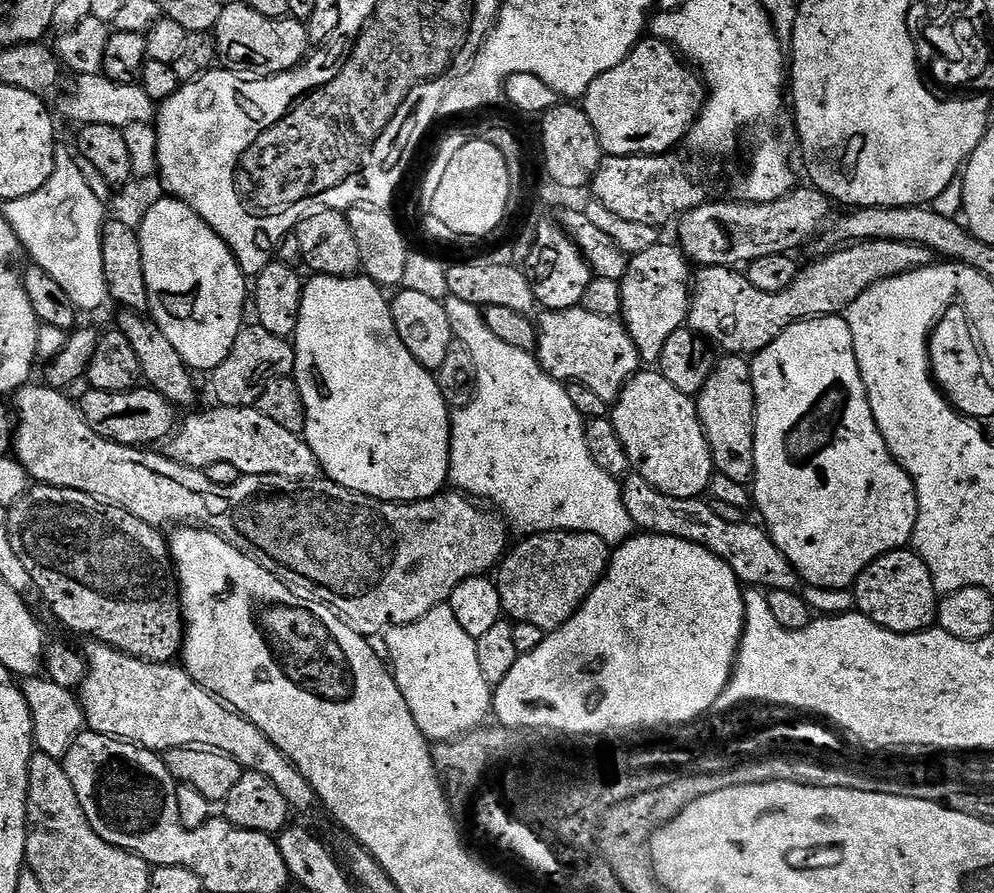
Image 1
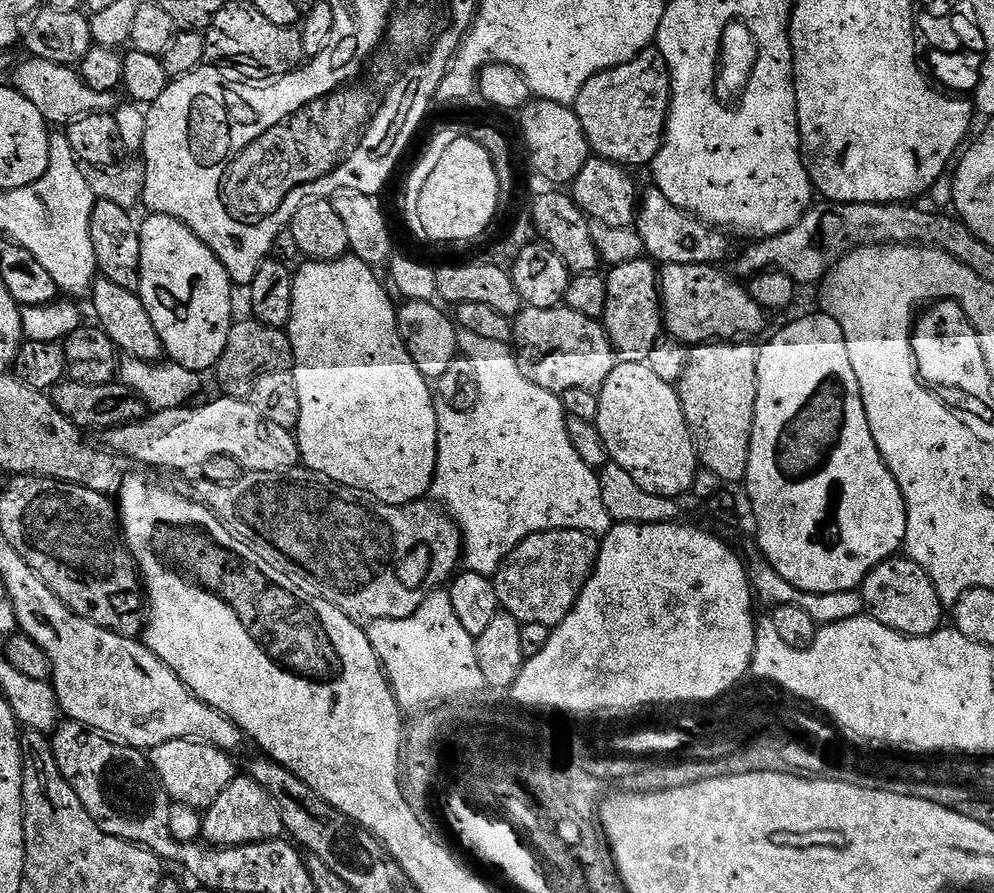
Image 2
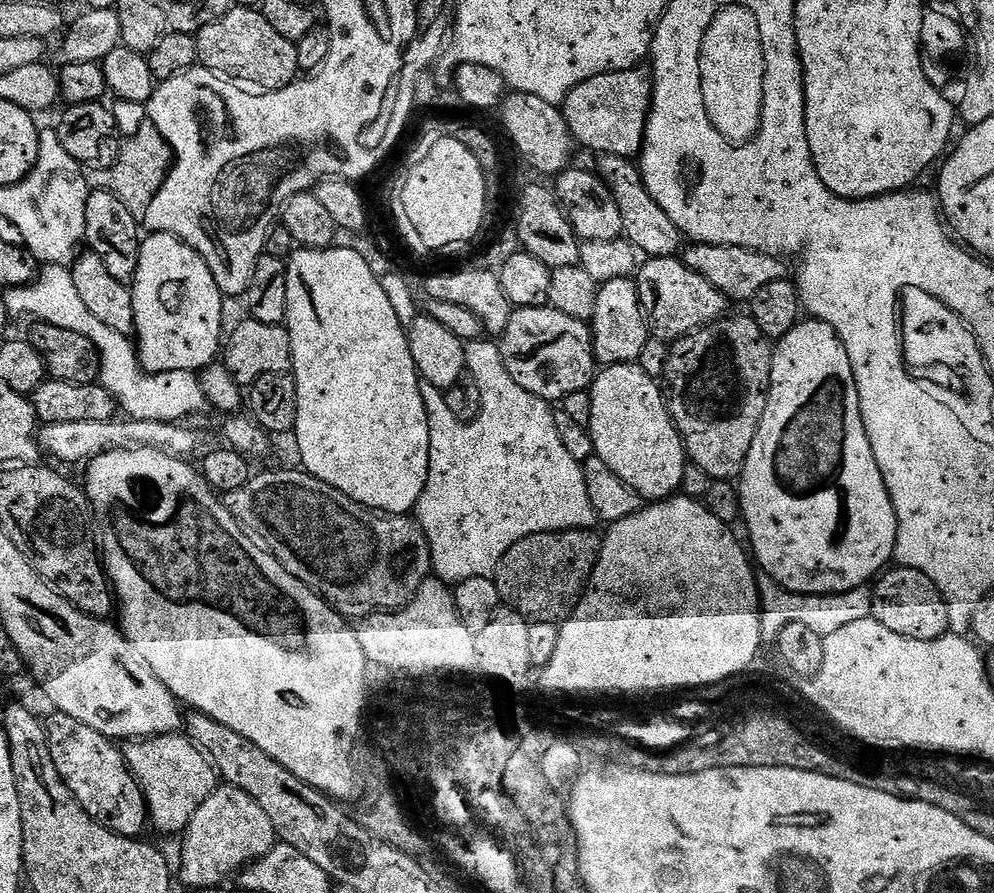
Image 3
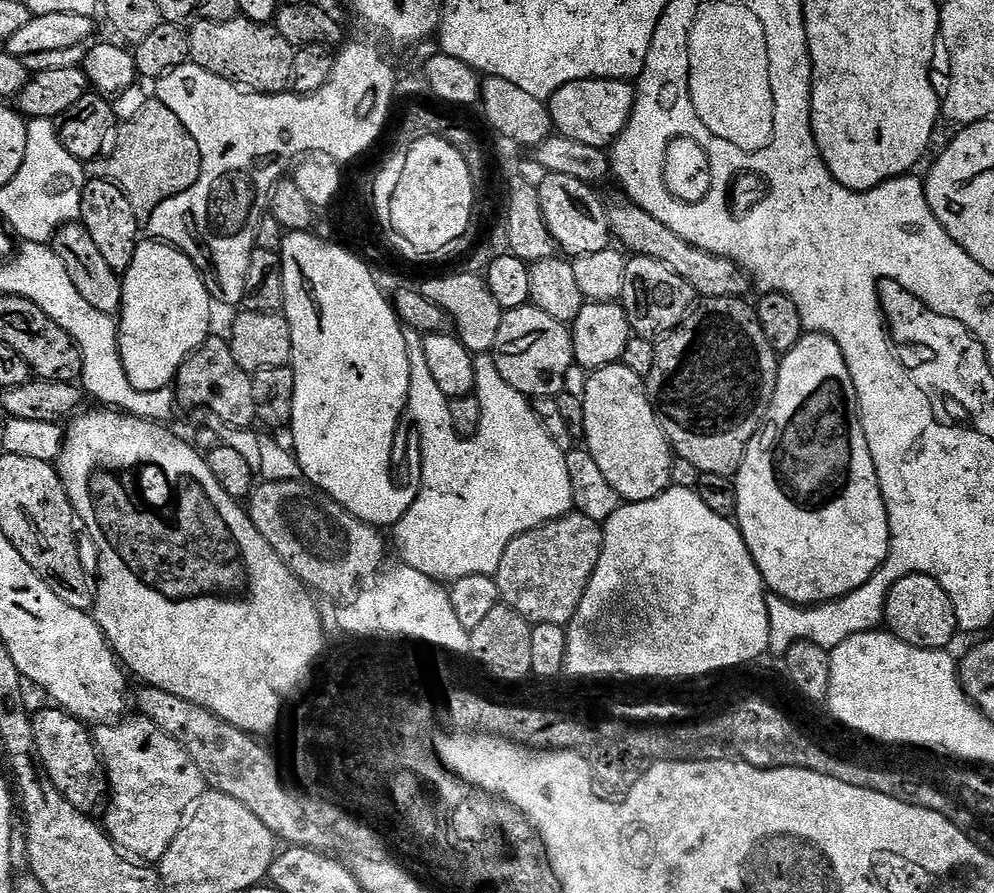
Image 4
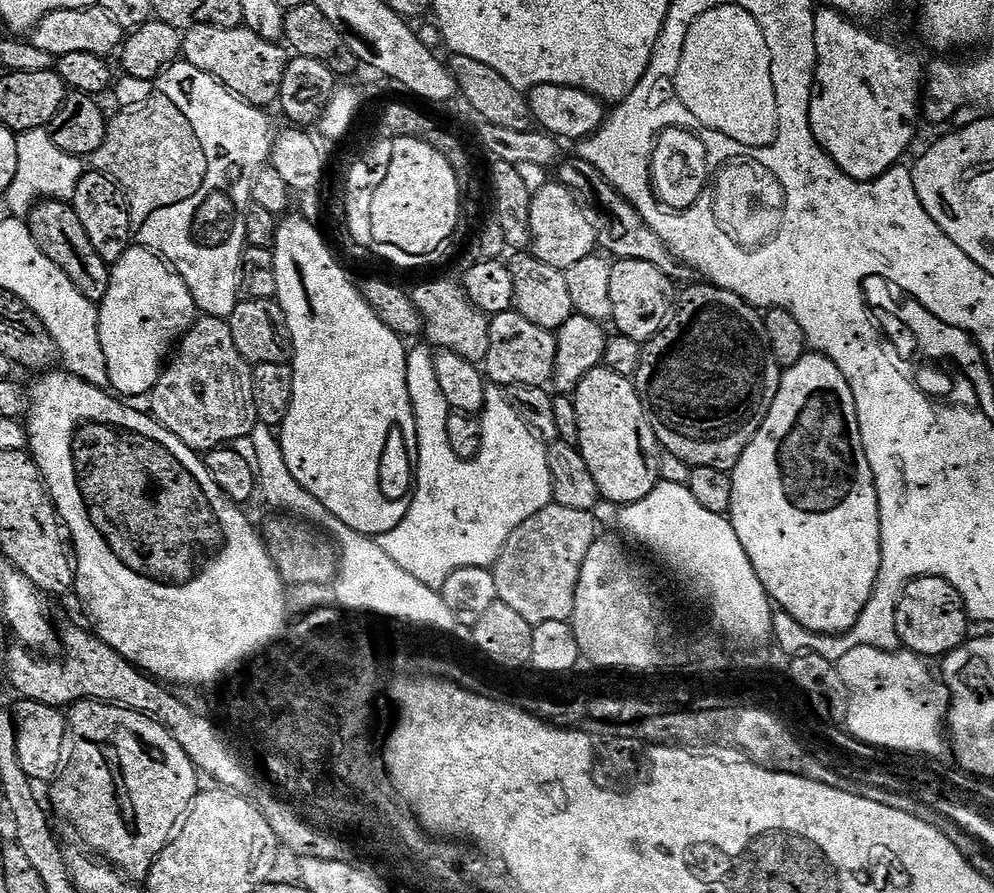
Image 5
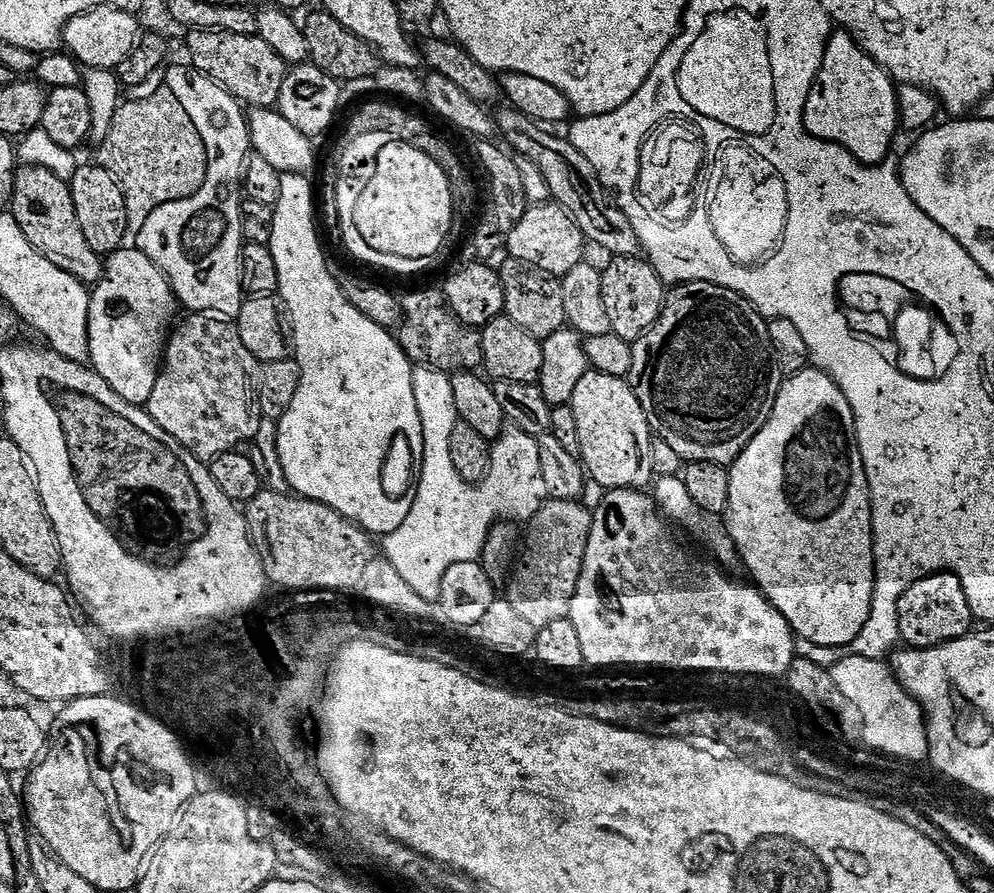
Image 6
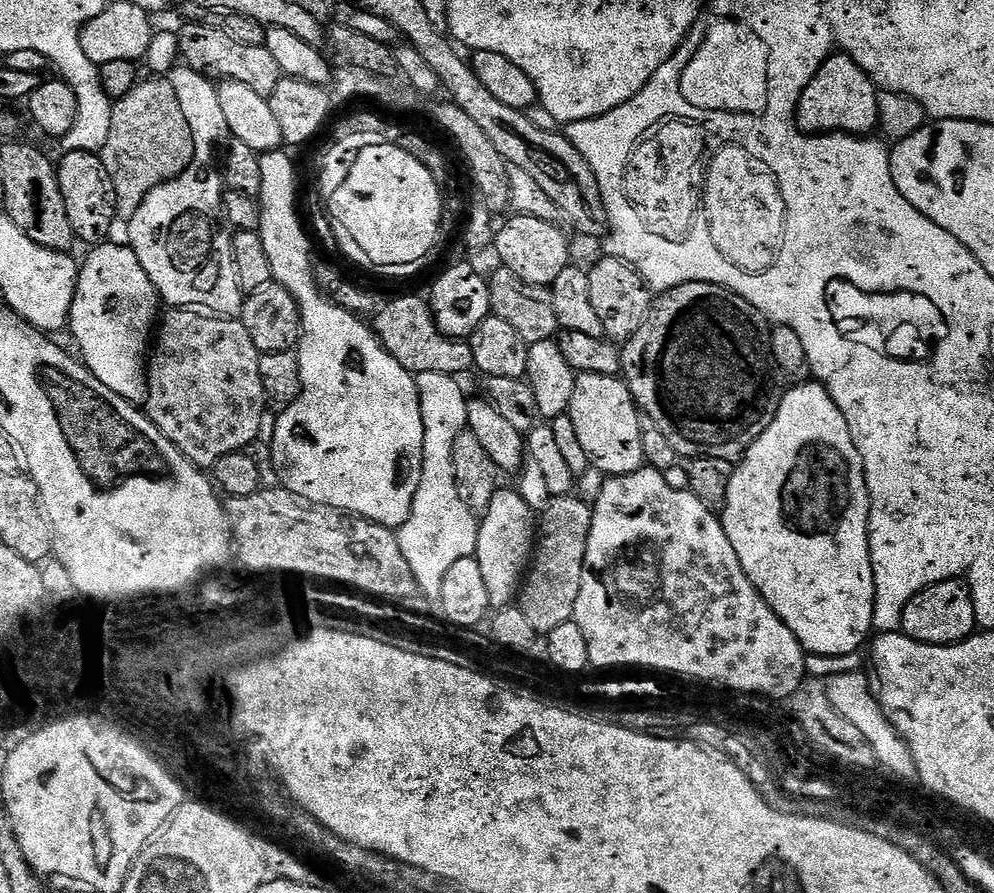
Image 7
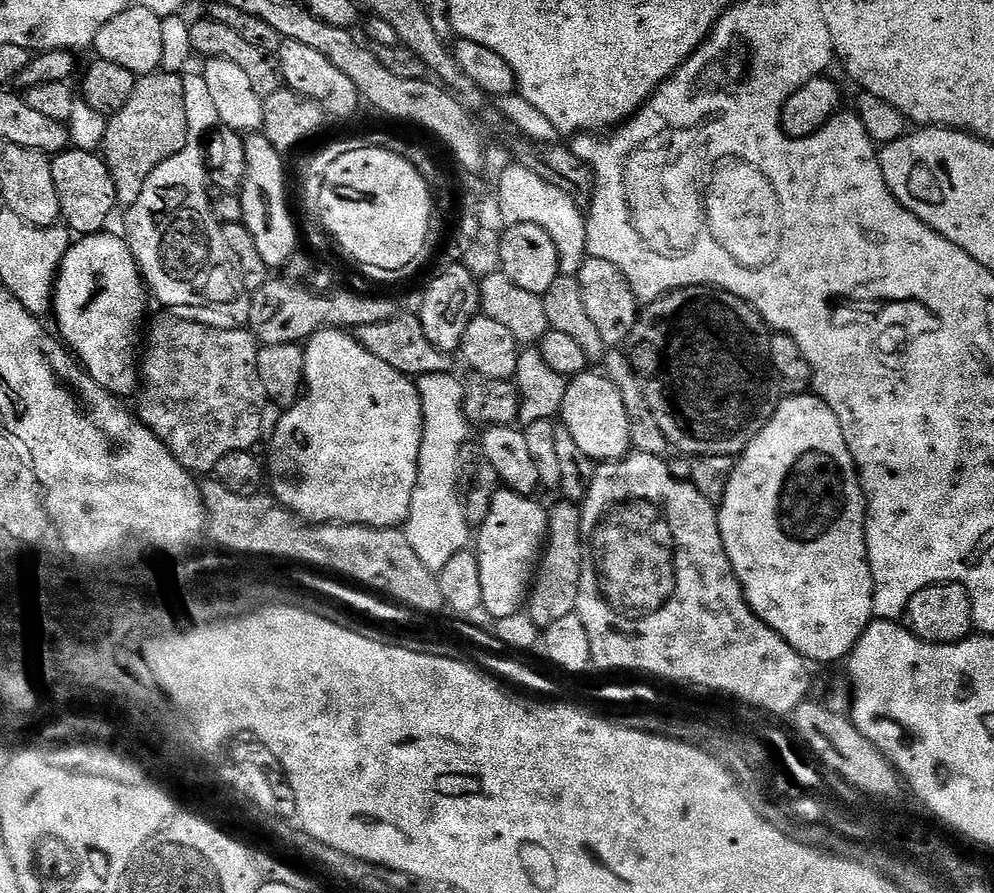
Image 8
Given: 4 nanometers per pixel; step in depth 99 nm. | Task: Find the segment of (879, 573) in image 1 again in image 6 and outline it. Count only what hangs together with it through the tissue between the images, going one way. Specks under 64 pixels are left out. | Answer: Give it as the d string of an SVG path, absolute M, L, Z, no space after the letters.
M936 572L914 582L898 602L900 640L909 648L937 648L967 636L973 628L974 617L970 602L966 602L966 590L953 572Z

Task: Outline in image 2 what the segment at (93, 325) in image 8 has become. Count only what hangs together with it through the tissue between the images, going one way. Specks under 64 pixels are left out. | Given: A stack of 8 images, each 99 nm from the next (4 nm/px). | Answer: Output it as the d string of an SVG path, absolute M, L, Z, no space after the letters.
M145 215L143 224L139 225L142 258L140 259L139 297L146 306L146 314L150 314L150 322L154 322L154 330L158 330L158 338L164 347L164 356L171 363L186 366L186 370L204 374L206 370L215 369L222 358L222 350L226 350L228 335L234 323L232 316L232 291L234 285L226 266L218 262L214 250L190 230L178 218L169 216Z

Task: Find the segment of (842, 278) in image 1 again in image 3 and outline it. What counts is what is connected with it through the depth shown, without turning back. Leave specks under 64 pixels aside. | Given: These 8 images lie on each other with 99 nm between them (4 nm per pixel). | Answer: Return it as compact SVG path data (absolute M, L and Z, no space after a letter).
M676 256L645 259L639 265L634 279L644 319L648 322L648 331L657 340L681 340L683 336L689 336L699 328L721 319L730 308L730 301L721 292L714 290L714 286L710 286L702 274L690 270L690 266Z

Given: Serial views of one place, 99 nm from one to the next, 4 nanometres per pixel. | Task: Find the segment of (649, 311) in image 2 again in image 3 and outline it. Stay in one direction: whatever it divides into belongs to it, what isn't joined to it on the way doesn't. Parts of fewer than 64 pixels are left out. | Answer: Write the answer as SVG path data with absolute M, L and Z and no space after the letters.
M614 278L610 282L599 285L590 327L592 349L601 365L631 364L639 361L642 346L646 346L650 333L638 298L635 279Z

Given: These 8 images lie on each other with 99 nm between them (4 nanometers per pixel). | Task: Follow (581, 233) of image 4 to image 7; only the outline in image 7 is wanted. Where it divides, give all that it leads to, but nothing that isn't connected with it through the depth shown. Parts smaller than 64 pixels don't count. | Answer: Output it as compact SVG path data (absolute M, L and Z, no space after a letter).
M513 215L513 220L500 224L495 229L495 248L502 258L503 267L514 270L518 278L526 278L531 284L550 286L562 274L562 270L570 267L568 260L572 256L572 248L568 245L568 236L559 227L559 223L533 216Z

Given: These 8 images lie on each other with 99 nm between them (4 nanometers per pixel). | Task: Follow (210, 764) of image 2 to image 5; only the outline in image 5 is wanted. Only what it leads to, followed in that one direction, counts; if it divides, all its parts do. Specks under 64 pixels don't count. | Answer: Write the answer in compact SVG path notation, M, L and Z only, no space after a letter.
M79 700L67 709L66 719L70 733L70 755L51 785L51 811L56 811L80 835L81 842L85 844L81 845L85 849L99 854L125 877L147 877L192 807L192 800L198 791L196 764L190 762L186 750L174 742L162 725L134 710L116 708L99 700Z

